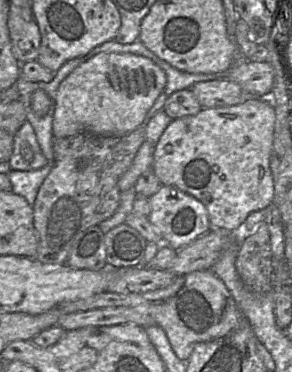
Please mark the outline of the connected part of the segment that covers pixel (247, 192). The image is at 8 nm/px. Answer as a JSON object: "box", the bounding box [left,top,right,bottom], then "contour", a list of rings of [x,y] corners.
{"box":[153,98,275,232],"contour":[[[251,98],[233,106],[202,108],[194,115],[174,119],[155,144],[153,171],[162,185],[176,187],[198,199],[208,212],[211,229],[241,232],[242,224],[252,212],[266,210],[273,203],[274,180],[270,156],[275,119],[271,102],[262,98]]]}

